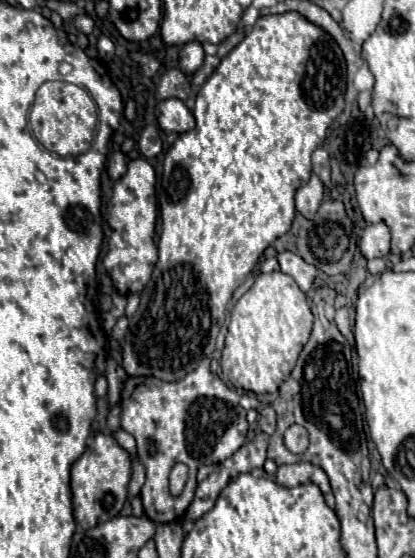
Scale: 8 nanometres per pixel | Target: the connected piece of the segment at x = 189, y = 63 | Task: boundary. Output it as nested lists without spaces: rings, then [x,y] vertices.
[[[193,40],[193,42],[187,42],[187,44],[181,46],[179,66],[181,66],[183,72],[187,72],[187,74],[197,72],[203,66],[203,60],[205,60],[205,52],[203,52],[201,42]]]

